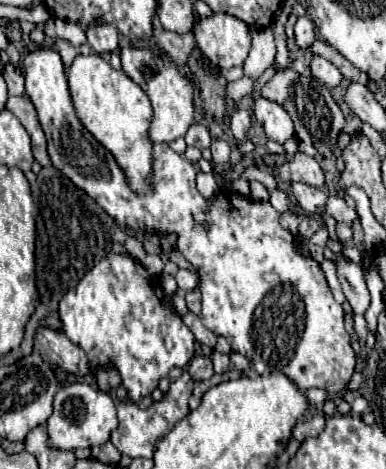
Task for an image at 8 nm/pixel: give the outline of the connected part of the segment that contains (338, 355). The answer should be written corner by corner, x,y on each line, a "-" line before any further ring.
40,48
30,52
24,62
26,92
38,112
40,126
50,140
50,146
60,154
60,172
68,176
78,188
96,200
112,218
134,232
158,232
176,234
176,246
182,256
200,274
202,312
200,320
214,334
224,336
234,352
244,354
258,374
282,372
302,392
308,388
322,388
328,394
336,394
348,384
354,374
356,356
350,344
350,334
344,328
344,310
334,302
330,286
324,278
320,264
312,256
304,256
290,230
280,226
280,214
270,202
254,202
234,192
234,204
228,194
220,192
214,198
204,198
196,188
196,168
184,156
176,154
168,144
154,144
152,148
152,172
148,176
150,194
132,192
124,170
116,164
116,158
80,124
62,66
62,58
54,48

